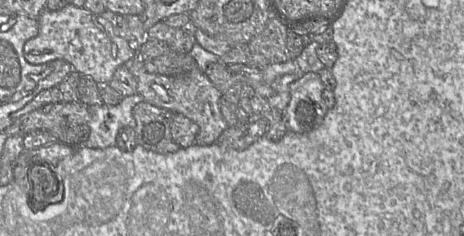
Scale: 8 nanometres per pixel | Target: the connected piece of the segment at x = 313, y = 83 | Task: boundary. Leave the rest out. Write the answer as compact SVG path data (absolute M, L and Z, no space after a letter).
M315 72L300 74L300 77L290 84L290 101L285 110L289 131L306 133L315 129L322 123L329 110L322 98L322 93L325 89L319 74Z

